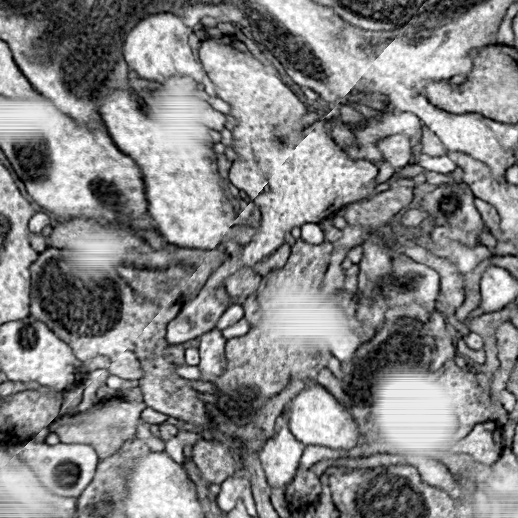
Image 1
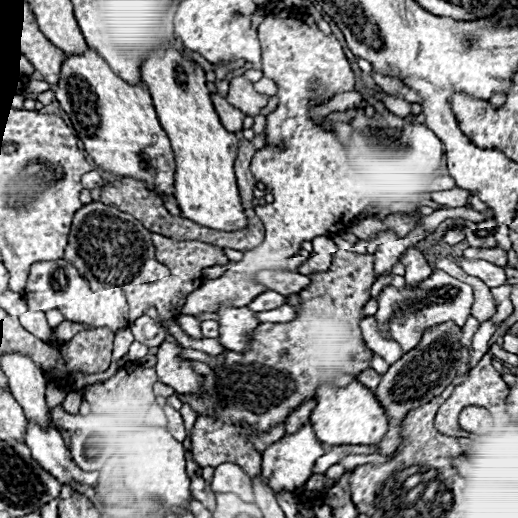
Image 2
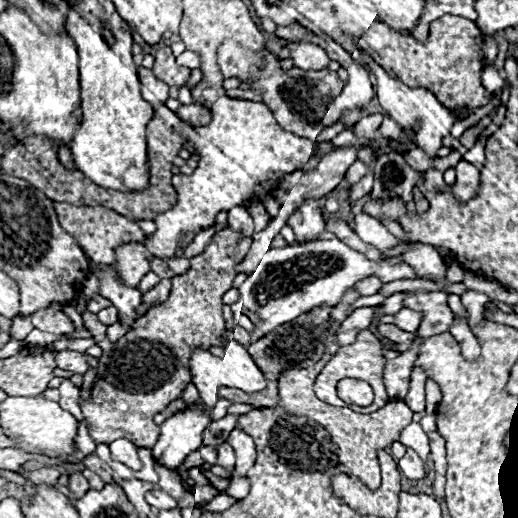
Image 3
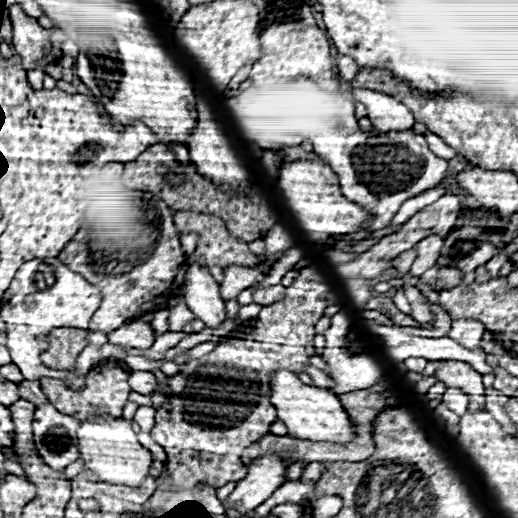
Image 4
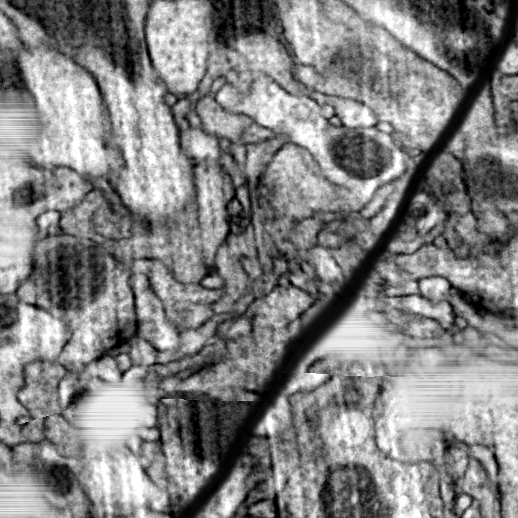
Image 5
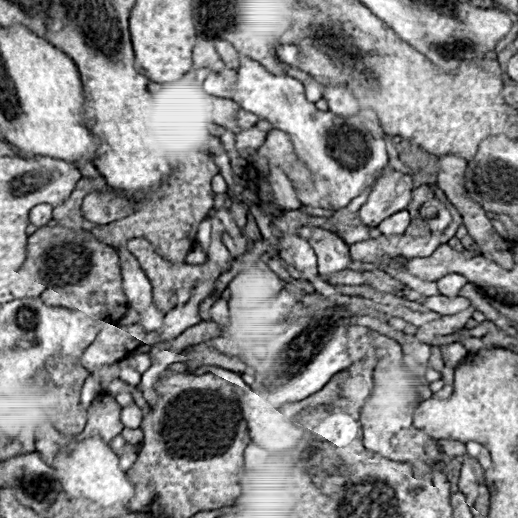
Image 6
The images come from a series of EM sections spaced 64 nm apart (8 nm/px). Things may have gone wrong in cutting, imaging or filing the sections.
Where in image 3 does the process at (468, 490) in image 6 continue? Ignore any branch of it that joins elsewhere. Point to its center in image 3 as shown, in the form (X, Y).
(416, 402)

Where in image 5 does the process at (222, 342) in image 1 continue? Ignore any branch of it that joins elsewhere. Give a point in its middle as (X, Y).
(162, 335)

